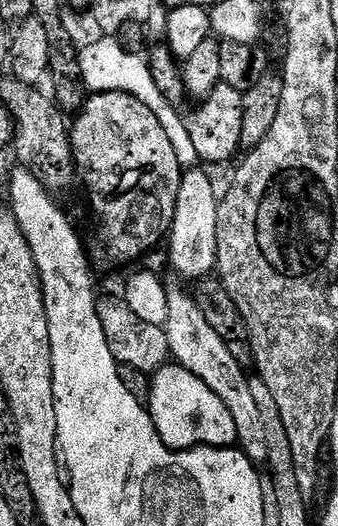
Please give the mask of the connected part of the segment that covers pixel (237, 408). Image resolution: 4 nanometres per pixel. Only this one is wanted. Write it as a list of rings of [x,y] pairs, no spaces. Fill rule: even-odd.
[[[169,292],[167,299],[167,321],[163,325],[167,333],[168,352],[171,360],[180,365],[186,371],[198,375],[222,403],[234,415],[234,427],[236,428],[236,439],[238,447],[254,463],[264,463],[268,460],[266,451],[266,427],[262,423],[262,415],[254,403],[254,394],[250,392],[249,374],[245,366],[230,355],[230,347],[227,341],[223,341],[210,327],[210,323],[202,315],[195,296],[190,292]]]

